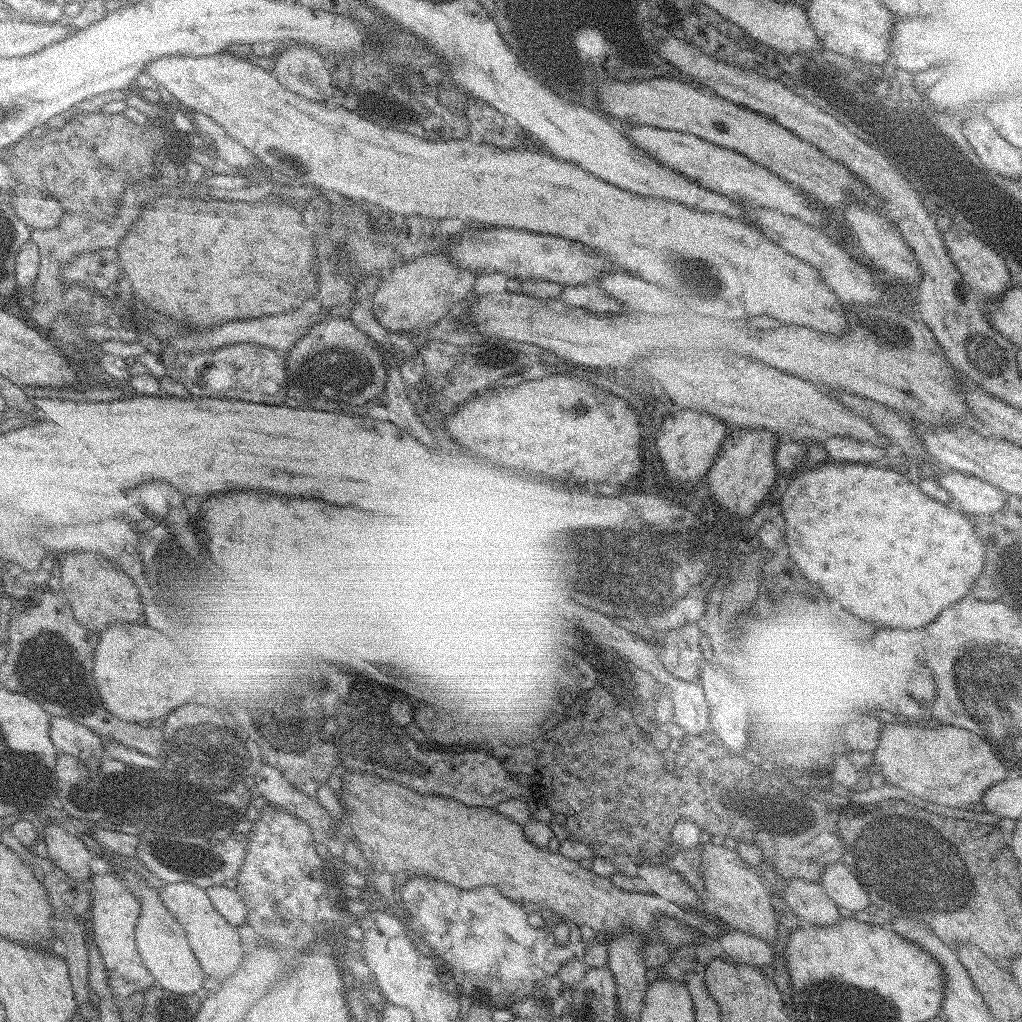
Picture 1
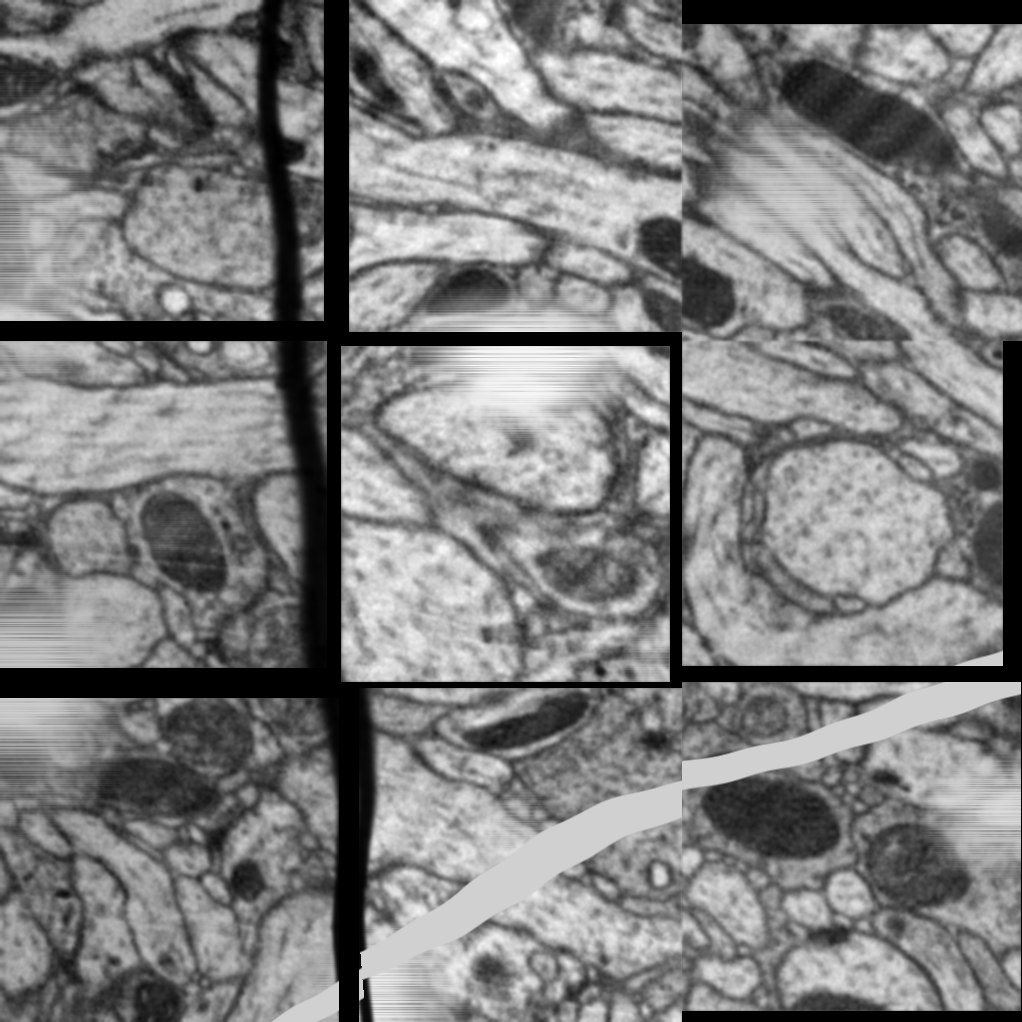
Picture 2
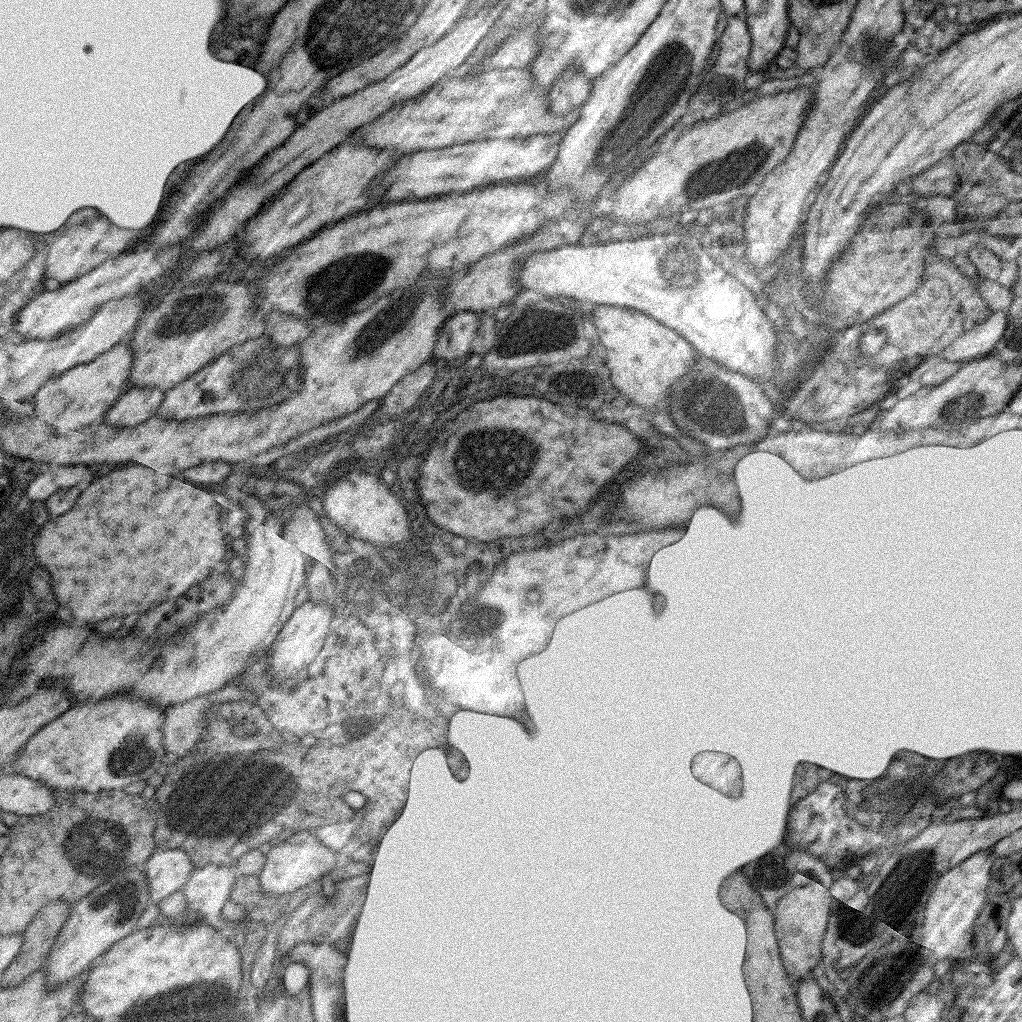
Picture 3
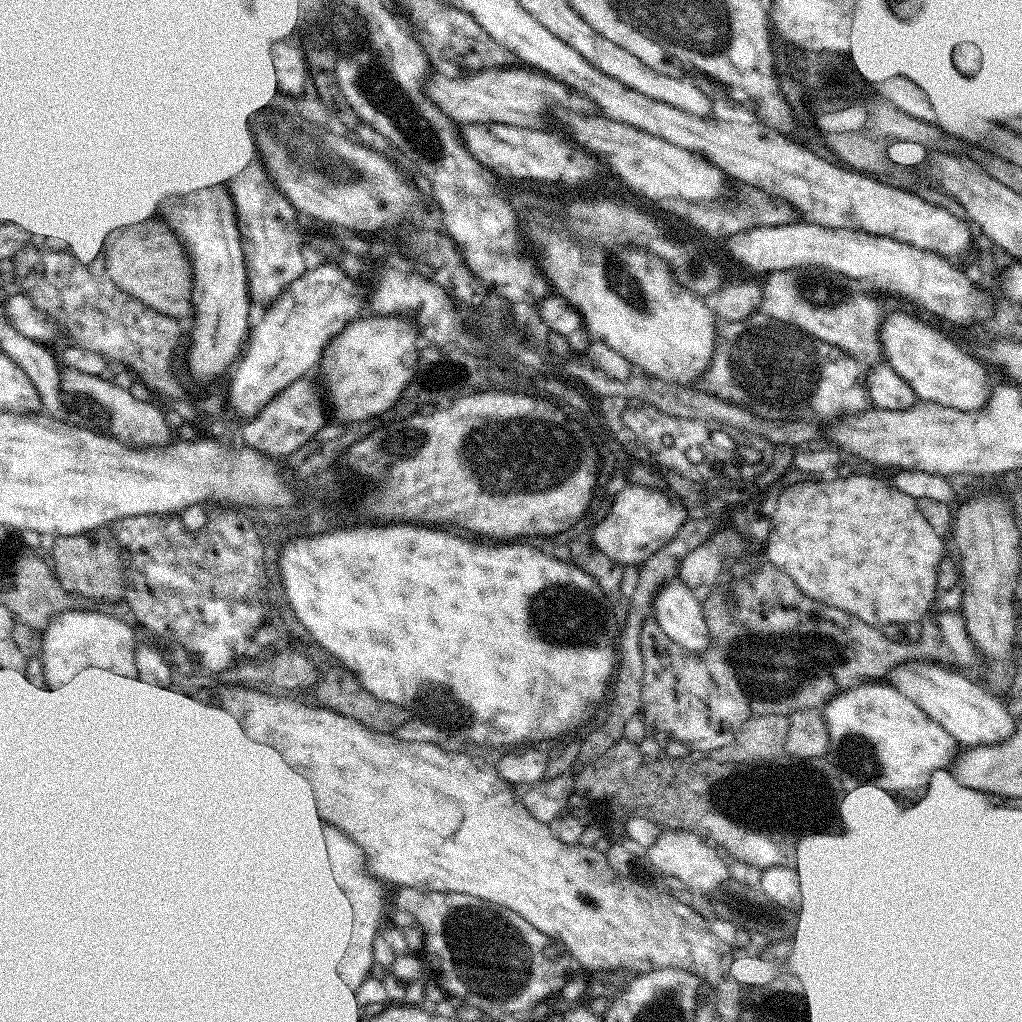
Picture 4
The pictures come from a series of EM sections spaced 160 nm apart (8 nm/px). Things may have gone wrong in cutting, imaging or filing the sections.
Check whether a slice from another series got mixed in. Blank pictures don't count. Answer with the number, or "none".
none

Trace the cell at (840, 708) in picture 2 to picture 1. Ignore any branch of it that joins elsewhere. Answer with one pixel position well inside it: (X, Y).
(860, 734)

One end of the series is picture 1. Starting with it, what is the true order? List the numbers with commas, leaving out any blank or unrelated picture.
1, 2, 3, 4

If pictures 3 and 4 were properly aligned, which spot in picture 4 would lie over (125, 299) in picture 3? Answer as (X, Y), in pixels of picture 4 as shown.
(912, 289)

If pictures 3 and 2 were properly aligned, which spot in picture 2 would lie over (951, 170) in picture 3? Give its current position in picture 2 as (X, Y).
(81, 123)

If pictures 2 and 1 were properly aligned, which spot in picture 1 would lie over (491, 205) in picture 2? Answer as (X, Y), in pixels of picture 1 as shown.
(493, 217)

